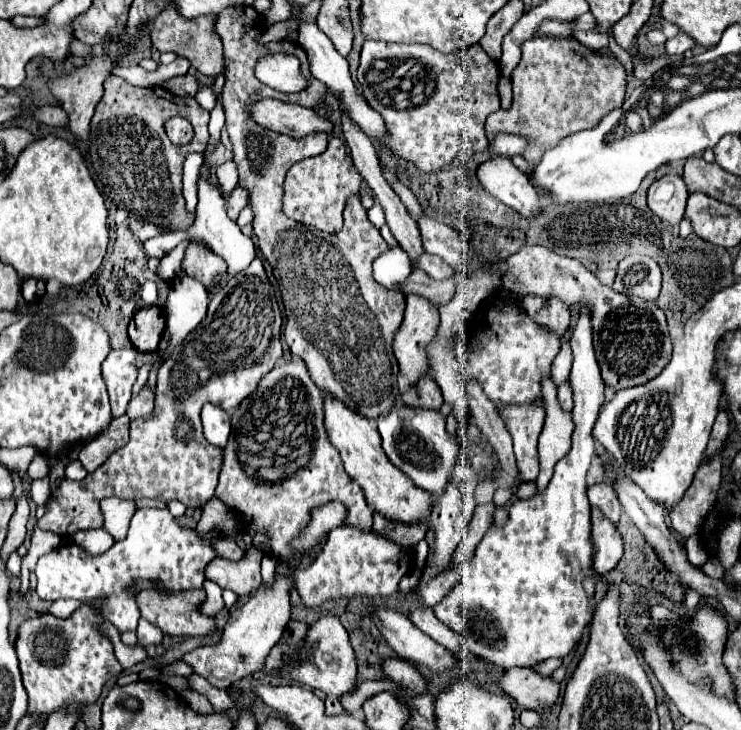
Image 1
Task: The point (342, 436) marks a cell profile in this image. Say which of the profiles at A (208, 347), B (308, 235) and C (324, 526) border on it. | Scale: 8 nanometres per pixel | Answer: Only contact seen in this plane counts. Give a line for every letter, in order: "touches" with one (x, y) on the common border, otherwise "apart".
A: apart
B: touches (349, 408)
C: apart

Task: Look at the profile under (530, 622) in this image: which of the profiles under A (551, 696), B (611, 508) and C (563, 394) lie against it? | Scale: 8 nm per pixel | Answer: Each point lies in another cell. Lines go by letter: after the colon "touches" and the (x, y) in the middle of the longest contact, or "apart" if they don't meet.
A: touches (516, 666)
B: touches (587, 497)
C: touches (571, 395)

